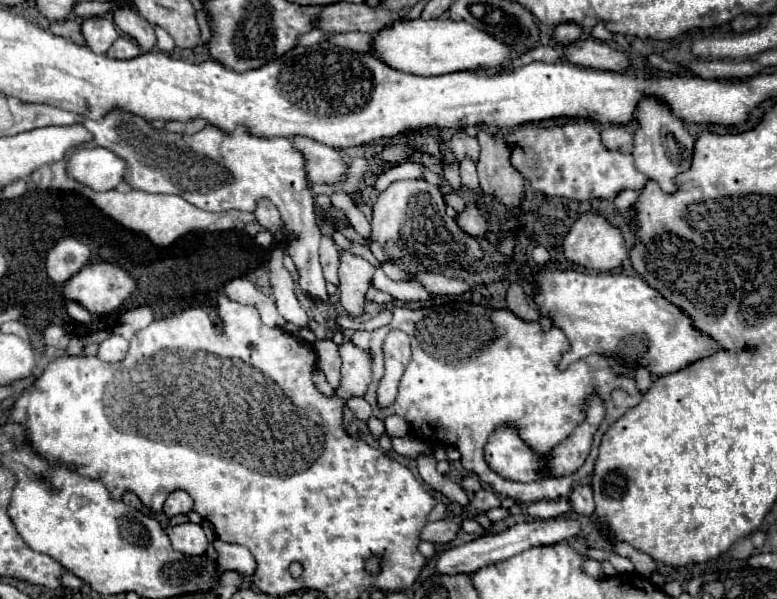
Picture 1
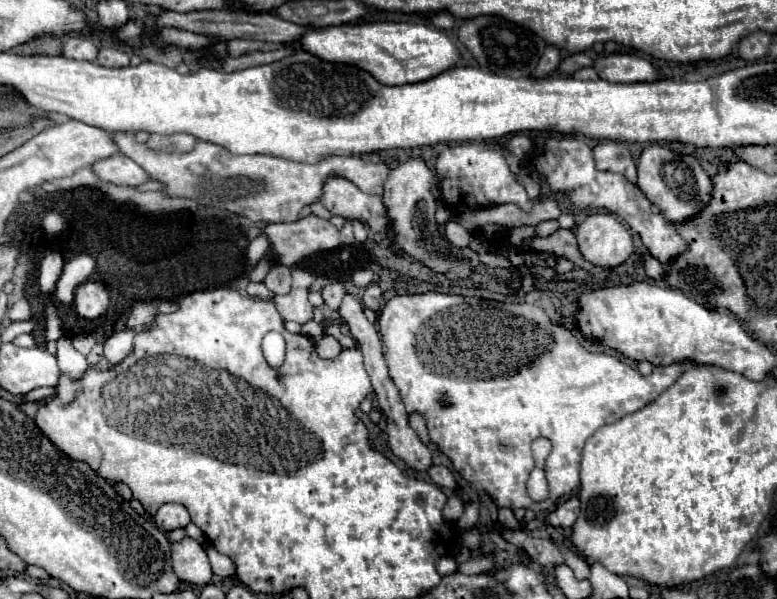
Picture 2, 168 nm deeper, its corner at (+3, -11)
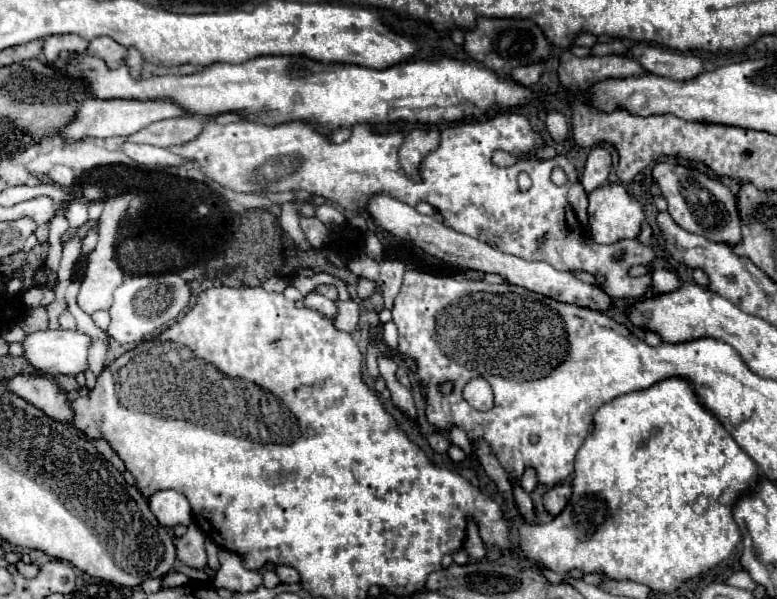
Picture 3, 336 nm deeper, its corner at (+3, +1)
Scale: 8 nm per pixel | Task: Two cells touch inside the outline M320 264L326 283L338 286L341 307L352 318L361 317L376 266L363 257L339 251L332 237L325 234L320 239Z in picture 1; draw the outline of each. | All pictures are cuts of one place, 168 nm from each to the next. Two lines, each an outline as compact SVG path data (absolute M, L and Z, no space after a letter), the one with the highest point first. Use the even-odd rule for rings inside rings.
M325 234L320 239L320 264L323 276L328 284L339 284L338 270L340 266L340 254L338 246L333 242L332 237Z
M341 251L338 270L339 301L352 318L359 318L365 313L366 293L375 271L376 266L363 257Z

